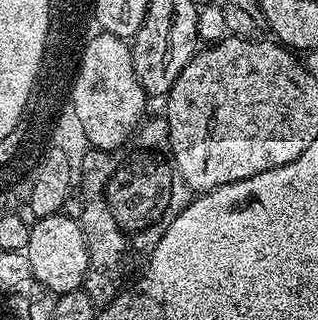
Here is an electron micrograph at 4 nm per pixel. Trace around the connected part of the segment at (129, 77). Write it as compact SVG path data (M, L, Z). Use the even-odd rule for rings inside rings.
M99 31L86 42L82 62L75 103L85 127L87 144L92 149L122 149L136 136L149 104L149 98L133 71L131 46L124 38Z

